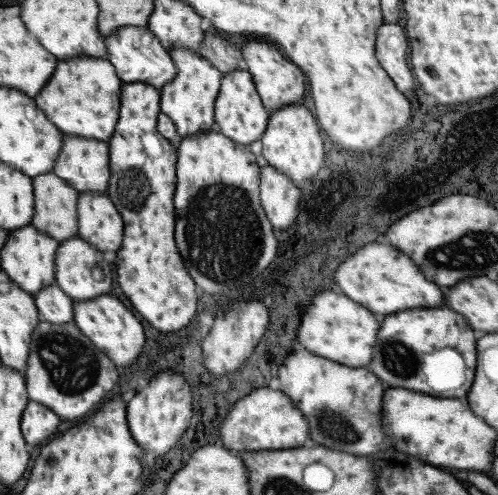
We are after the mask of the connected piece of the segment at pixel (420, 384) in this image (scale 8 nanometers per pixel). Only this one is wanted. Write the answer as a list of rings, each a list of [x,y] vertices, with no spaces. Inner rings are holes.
[[[421,308],[421,310],[405,310],[405,312],[389,314],[379,324],[377,338],[375,338],[375,344],[373,344],[373,356],[371,356],[371,362],[369,362],[369,366],[371,366],[370,371],[383,384],[387,384],[387,387],[393,386],[393,388],[407,388],[407,390],[417,390],[417,392],[425,392],[425,394],[437,394],[437,392],[433,392],[425,384],[425,376],[419,376],[419,356],[423,352],[431,352],[431,350],[437,350],[443,347],[453,348],[463,359],[465,380],[463,380],[463,385],[443,394],[449,394],[453,398],[465,396],[474,377],[475,358],[477,358],[475,339],[477,335],[478,333],[468,326],[466,320],[459,313],[453,314],[453,310],[447,310],[447,308]]]

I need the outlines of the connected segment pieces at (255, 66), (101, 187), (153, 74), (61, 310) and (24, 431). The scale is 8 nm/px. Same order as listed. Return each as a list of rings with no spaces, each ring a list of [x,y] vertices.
[[[254,41],[245,42],[240,50],[242,60],[245,63],[246,71],[252,76],[252,81],[259,95],[260,101],[268,112],[277,110],[285,105],[301,102],[301,94],[305,92],[305,76],[299,72],[297,66],[287,62],[272,44]]]
[[[62,135],[61,148],[54,160],[52,173],[62,178],[77,193],[105,192],[108,180],[108,143],[92,138]]]
[[[120,26],[105,36],[107,60],[115,68],[117,78],[123,83],[142,82],[160,89],[176,73],[169,53],[161,46],[147,26]]]
[[[56,283],[40,288],[33,297],[41,320],[61,325],[72,322],[72,300]]]
[[[28,401],[25,408],[21,413],[20,429],[22,437],[27,444],[39,444],[47,438],[51,438],[55,434],[55,428],[61,424],[59,418],[52,410],[49,410],[46,406],[39,404],[35,401]]]

